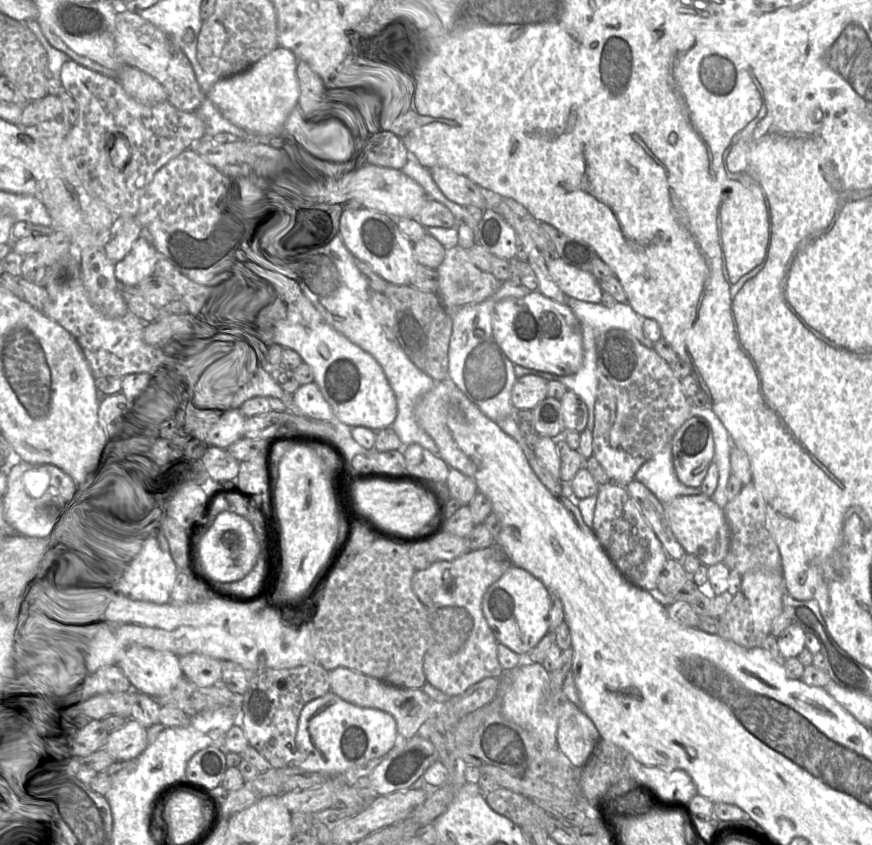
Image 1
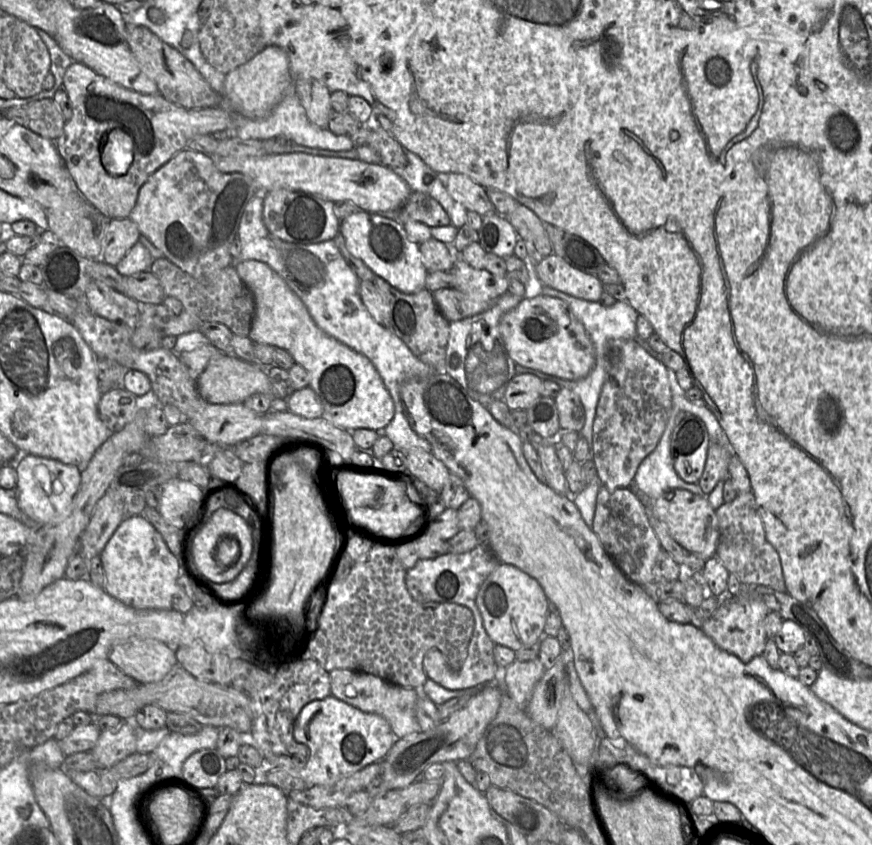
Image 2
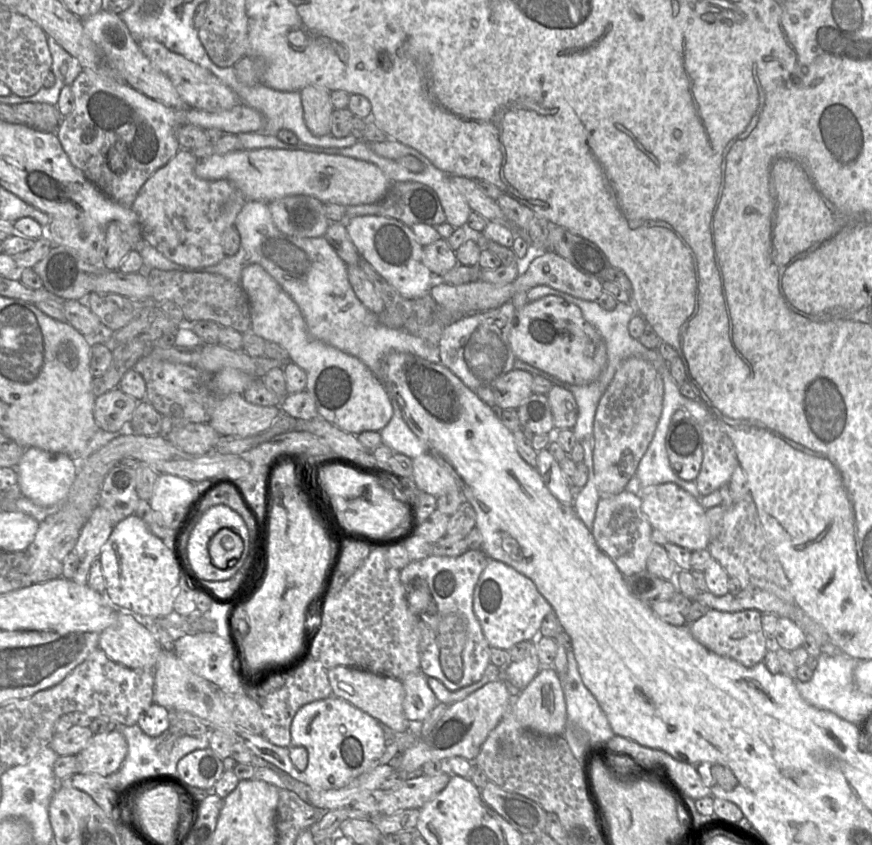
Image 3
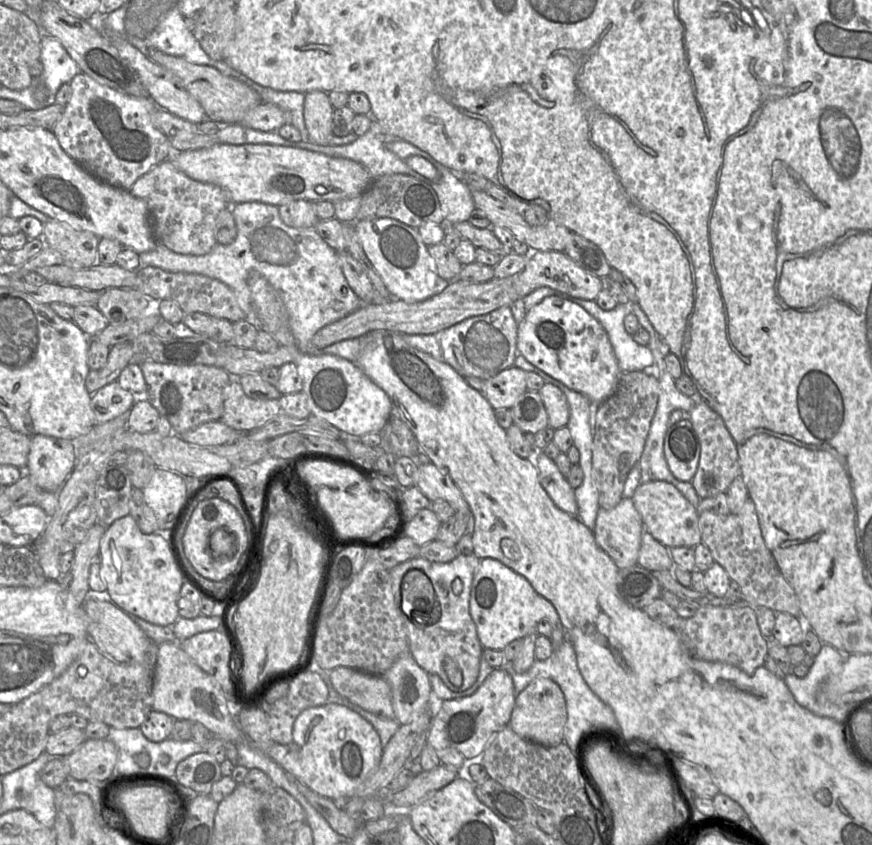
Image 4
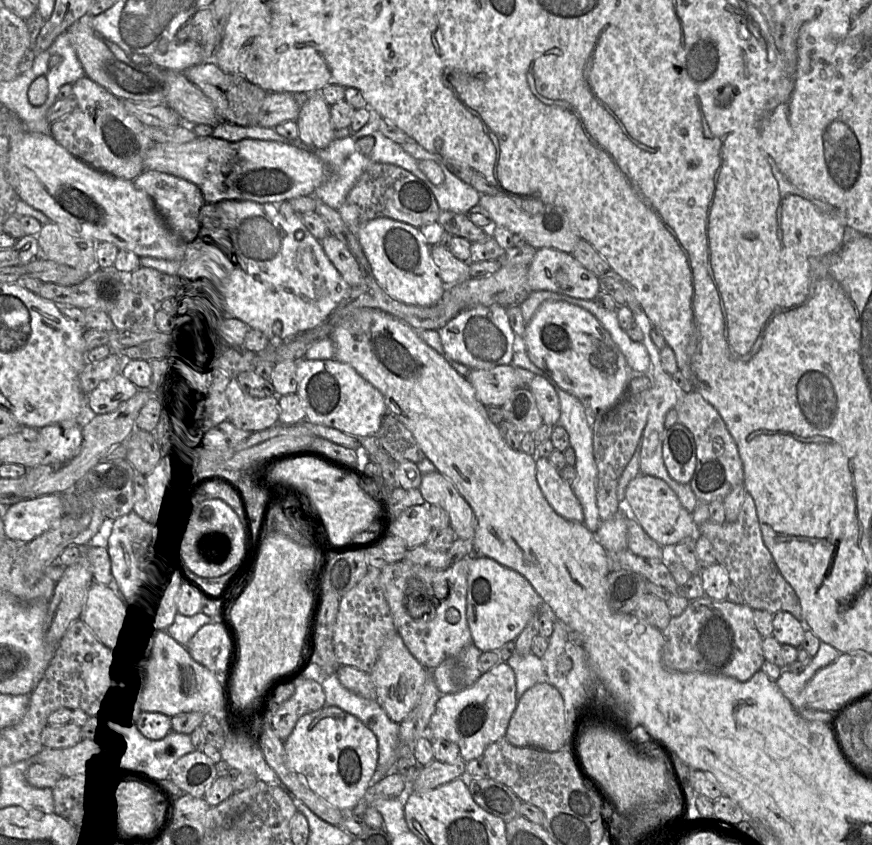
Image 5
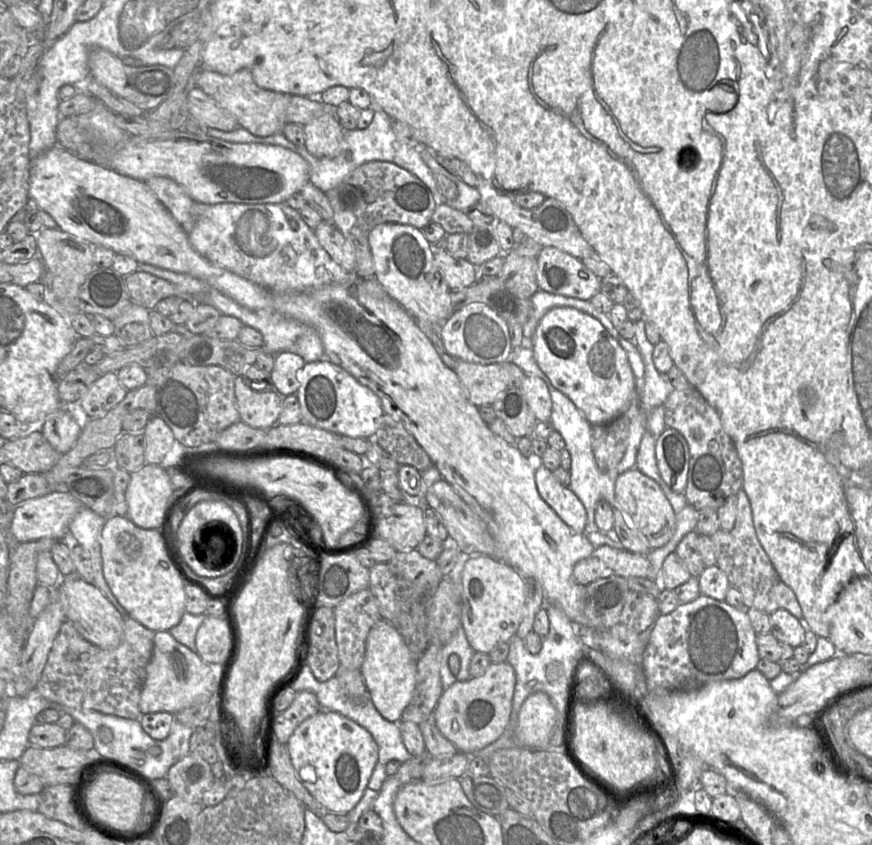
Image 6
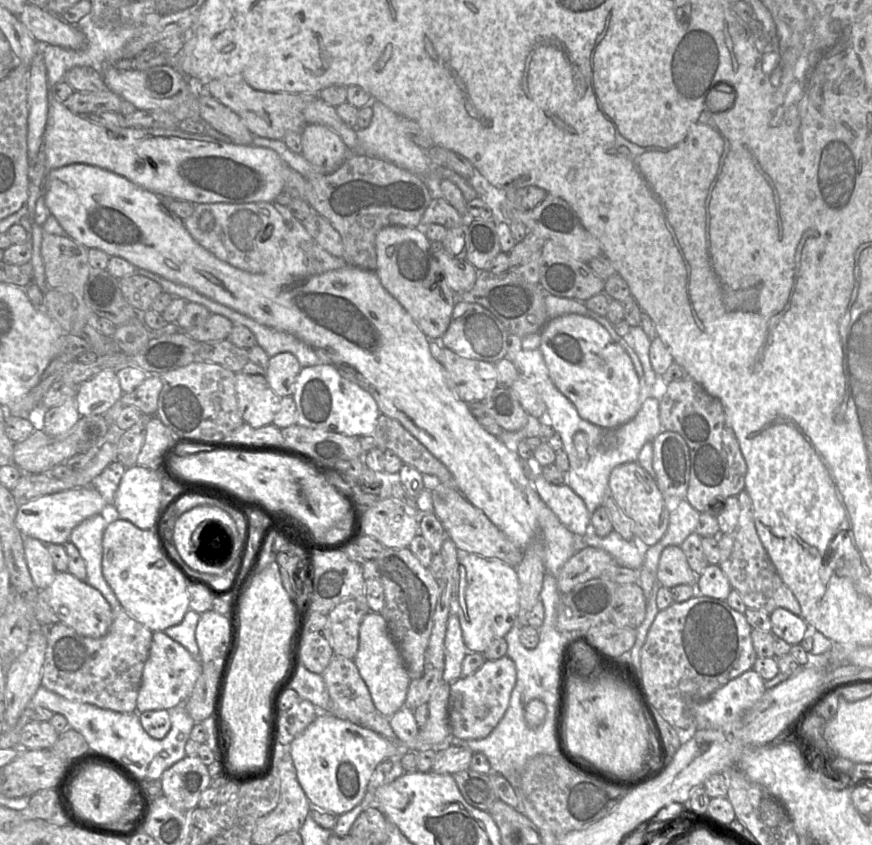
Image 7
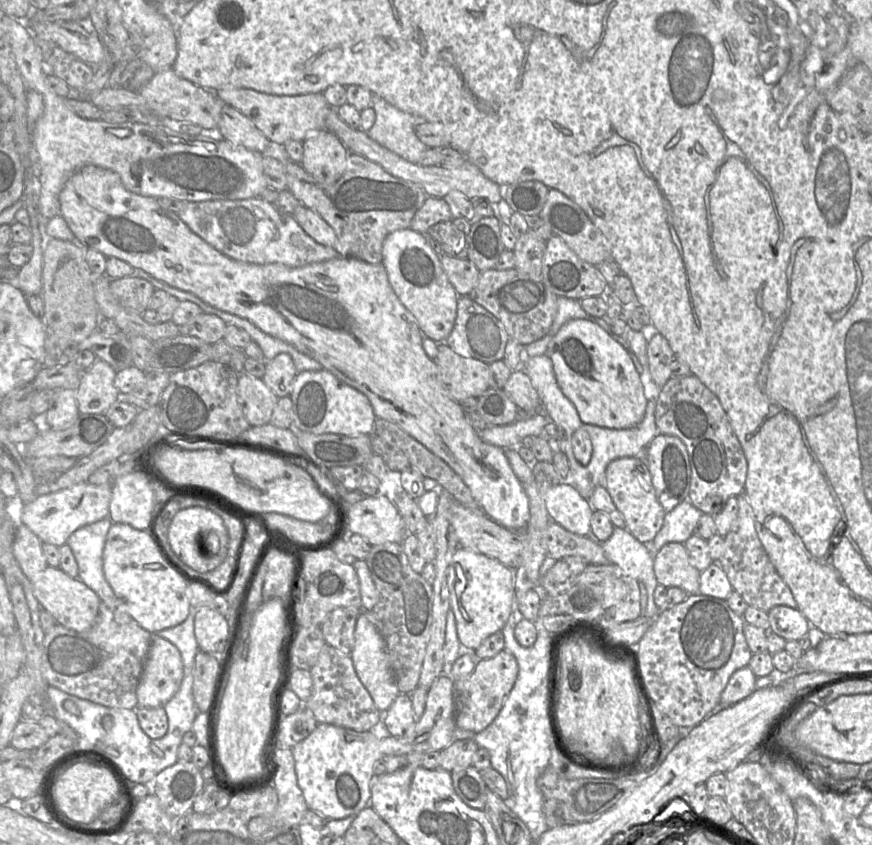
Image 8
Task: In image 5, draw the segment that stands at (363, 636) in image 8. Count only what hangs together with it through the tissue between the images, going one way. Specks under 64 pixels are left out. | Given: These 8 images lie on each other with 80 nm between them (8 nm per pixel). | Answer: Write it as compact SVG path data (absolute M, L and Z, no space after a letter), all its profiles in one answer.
M398 633L385 640L369 674L375 686L376 701L392 721L399 724L415 707L422 693L427 671L409 652Z

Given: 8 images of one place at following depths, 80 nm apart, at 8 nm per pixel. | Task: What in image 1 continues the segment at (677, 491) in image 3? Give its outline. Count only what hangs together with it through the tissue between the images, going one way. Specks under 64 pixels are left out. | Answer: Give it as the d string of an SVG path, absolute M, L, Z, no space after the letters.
M706 495L678 496L669 503L664 504L665 515L678 542L688 554L696 556L706 566L723 562L730 544L730 531L724 515L724 511L711 497Z

